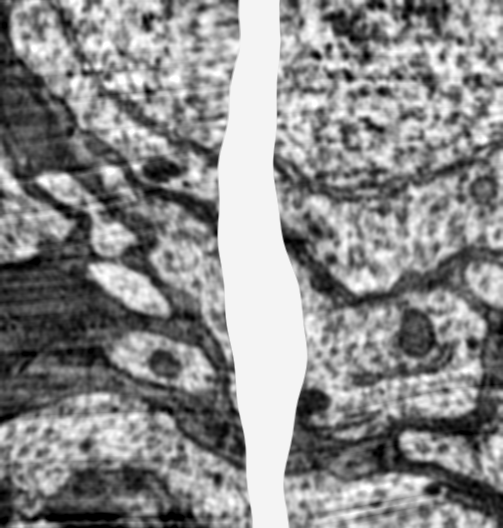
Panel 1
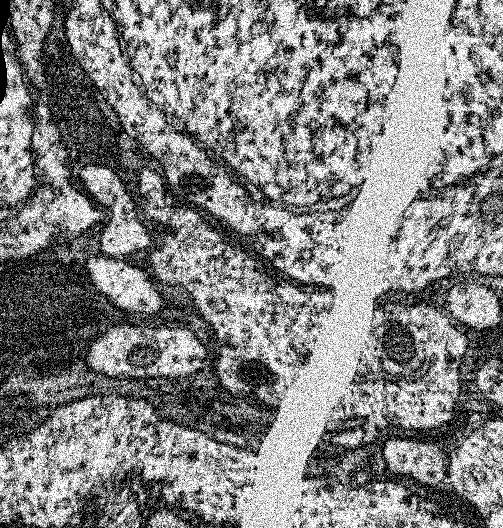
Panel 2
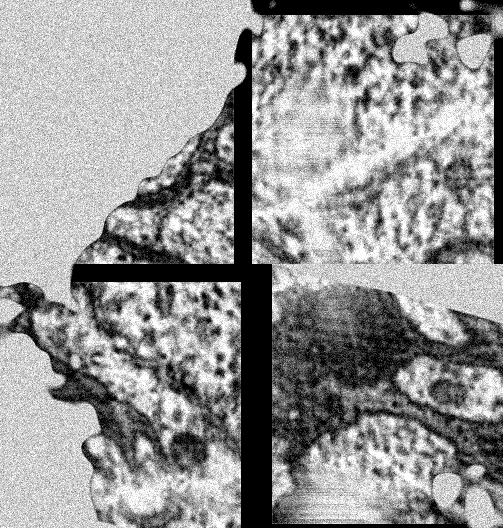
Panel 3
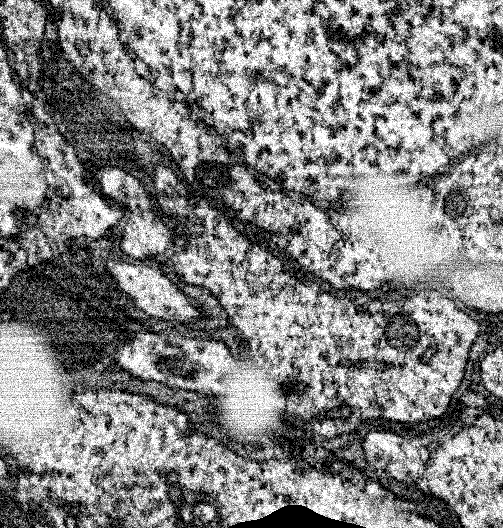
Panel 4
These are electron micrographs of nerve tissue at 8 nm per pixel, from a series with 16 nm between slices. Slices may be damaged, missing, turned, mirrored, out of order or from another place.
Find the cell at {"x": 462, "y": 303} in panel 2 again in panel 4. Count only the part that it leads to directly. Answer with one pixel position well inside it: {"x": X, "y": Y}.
{"x": 479, "y": 290}

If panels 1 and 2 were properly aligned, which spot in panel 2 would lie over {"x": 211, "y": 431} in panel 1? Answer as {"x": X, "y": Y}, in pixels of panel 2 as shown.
{"x": 189, "y": 408}

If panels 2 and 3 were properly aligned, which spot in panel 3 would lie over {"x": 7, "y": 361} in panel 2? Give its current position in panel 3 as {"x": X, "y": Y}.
{"x": 316, "y": 366}

